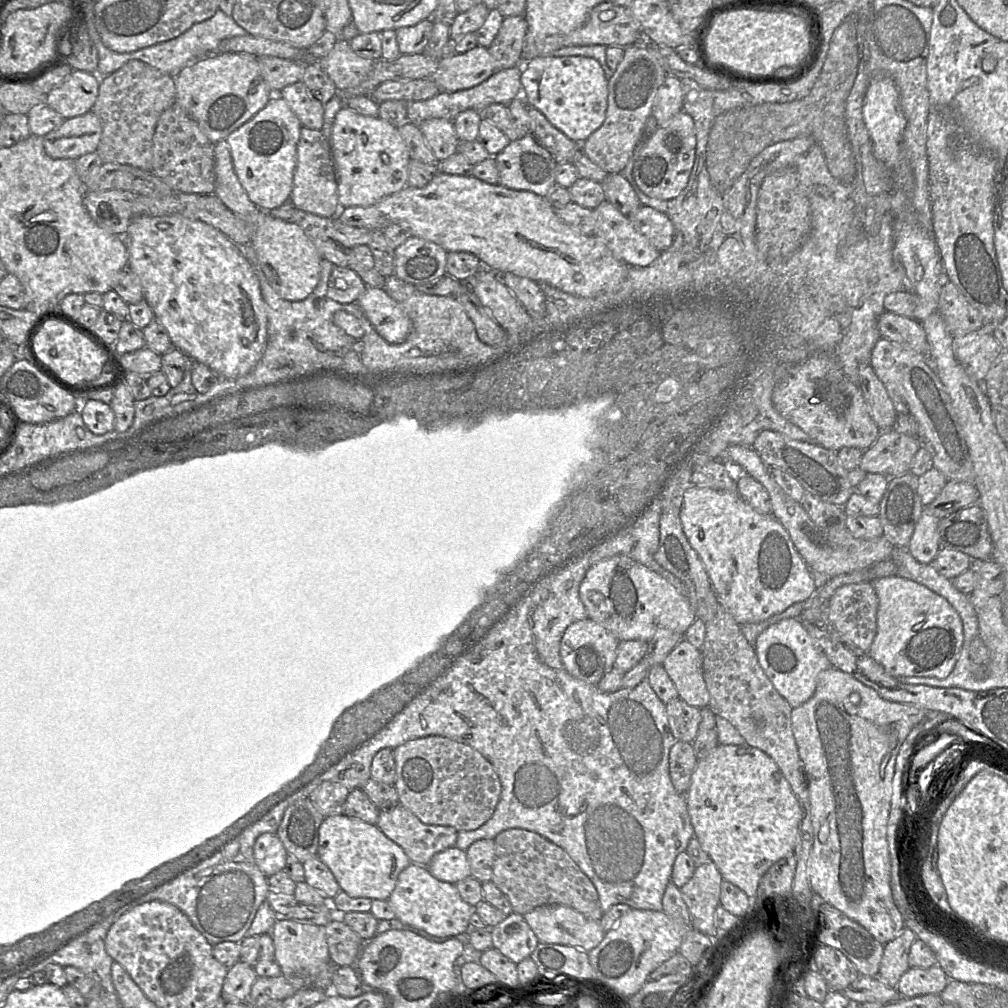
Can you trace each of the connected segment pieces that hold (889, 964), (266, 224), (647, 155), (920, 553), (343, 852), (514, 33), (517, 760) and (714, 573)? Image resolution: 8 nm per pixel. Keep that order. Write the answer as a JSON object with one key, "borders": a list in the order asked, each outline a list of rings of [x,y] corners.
{"borders":[[[[905,927],[896,938],[884,945],[878,977],[889,986],[896,987],[901,976],[910,968],[908,955],[916,939],[915,933]]],[[[227,141],[215,143],[215,190],[222,203],[237,216],[253,227],[251,245],[256,251],[259,265],[278,295],[288,301],[300,301],[307,298],[317,286],[321,276],[321,256],[312,240],[300,226],[283,219],[273,217],[249,199],[235,173],[231,151]]],[[[681,110],[644,143],[633,165],[633,178],[639,189],[651,198],[670,200],[686,187],[695,160],[696,138],[692,117]]],[[[924,507],[906,547],[913,558],[922,564],[932,564],[939,551],[938,523],[939,518]]],[[[344,814],[324,818],[319,828],[317,856],[324,862],[342,891],[353,898],[388,900],[399,873],[411,864],[403,849],[376,826]]],[[[524,16],[505,17],[502,25],[488,47],[494,59],[494,72],[512,68],[522,61],[522,49],[528,30]]],[[[660,489],[660,495],[658,497],[656,497],[647,507],[646,509],[627,527],[623,528],[622,530],[618,531],[616,534],[604,539],[603,541],[601,541],[600,543],[598,543],[597,545],[593,546],[592,548],[590,548],[589,550],[585,551],[584,553],[582,553],[581,555],[579,555],[576,558],[571,559],[570,561],[566,562],[565,564],[561,565],[560,567],[552,570],[551,572],[549,572],[548,574],[546,574],[545,576],[543,576],[540,580],[538,580],[536,582],[536,584],[531,588],[531,590],[528,592],[528,594],[526,594],[515,606],[513,606],[498,622],[496,622],[489,630],[488,632],[484,635],[484,637],[477,642],[476,644],[474,644],[473,646],[471,646],[465,653],[463,653],[462,655],[460,655],[454,662],[453,664],[449,667],[449,669],[442,675],[440,676],[438,679],[436,679],[421,695],[419,695],[417,698],[415,698],[399,715],[397,715],[383,730],[381,730],[377,735],[375,735],[372,739],[370,739],[369,741],[367,741],[366,743],[364,743],[362,746],[360,746],[358,749],[356,749],[355,751],[353,751],[352,753],[348,754],[347,756],[345,756],[343,759],[341,759],[337,764],[335,764],[333,767],[331,767],[327,772],[321,774],[319,777],[320,778],[320,783],[323,781],[330,781],[330,782],[335,782],[338,784],[341,784],[342,786],[346,787],[349,791],[354,790],[354,789],[362,789],[365,784],[369,781],[369,779],[371,778],[371,772],[370,772],[370,768],[371,768],[371,763],[373,760],[373,757],[377,754],[377,752],[379,752],[382,749],[392,749],[394,750],[396,747],[408,742],[408,741],[412,741],[412,740],[416,740],[419,738],[423,738],[423,737],[427,737],[427,736],[442,736],[442,737],[446,737],[449,738],[451,740],[466,744],[472,748],[474,748],[475,750],[477,750],[481,755],[483,755],[490,763],[491,765],[494,767],[496,773],[499,776],[500,782],[501,782],[501,794],[500,794],[500,798],[499,801],[496,805],[496,808],[492,814],[492,816],[490,817],[490,819],[484,823],[482,826],[480,826],[479,828],[475,829],[475,830],[470,830],[470,831],[461,831],[458,832],[458,836],[457,836],[457,840],[456,840],[456,844],[455,846],[461,850],[466,851],[468,849],[468,847],[475,841],[480,840],[480,839],[493,839],[502,831],[507,830],[507,829],[511,829],[511,828],[521,828],[521,829],[525,829],[525,830],[529,830],[532,832],[535,832],[539,835],[541,835],[542,837],[546,838],[547,840],[551,841],[552,843],[556,844],[557,846],[561,847],[571,858],[572,860],[579,866],[579,868],[588,876],[588,878],[591,880],[591,882],[593,883],[593,885],[595,886],[598,896],[599,896],[599,900],[601,903],[601,910],[602,910],[602,915],[607,912],[611,906],[615,905],[615,904],[627,904],[629,905],[631,908],[635,908],[635,909],[642,909],[642,910],[655,910],[655,911],[663,911],[663,904],[662,904],[662,898],[666,889],[667,884],[671,881],[671,873],[672,873],[672,868],[673,868],[673,864],[674,861],[677,857],[677,855],[681,852],[686,852],[686,848],[688,846],[688,843],[690,841],[690,839],[692,837],[694,837],[694,829],[693,826],[691,824],[691,820],[690,820],[690,816],[687,810],[687,804],[686,804],[686,794],[682,795],[679,794],[671,781],[670,778],[670,773],[669,773],[669,753],[670,750],[672,748],[672,746],[678,741],[673,734],[671,733],[670,727],[669,727],[669,722],[668,722],[668,718],[667,718],[667,713],[666,713],[666,705],[659,699],[659,697],[656,695],[656,693],[654,692],[654,690],[652,689],[651,685],[649,684],[649,682],[646,680],[646,678],[639,683],[637,686],[633,687],[633,688],[621,688],[616,692],[612,692],[612,693],[604,693],[601,692],[596,685],[594,684],[588,684],[586,682],[583,682],[579,679],[574,678],[573,676],[571,676],[564,668],[562,661],[561,661],[561,657],[560,657],[560,641],[561,638],[564,634],[564,631],[566,630],[565,626],[567,625],[567,623],[571,622],[571,618],[573,617],[579,617],[577,619],[577,621],[580,620],[584,620],[587,619],[587,611],[586,608],[584,606],[584,604],[582,603],[582,600],[580,599],[580,594],[579,594],[579,587],[581,582],[583,581],[585,574],[587,572],[587,570],[596,562],[602,560],[602,559],[606,559],[615,555],[623,555],[626,556],[642,565],[644,565],[645,567],[649,568],[650,570],[656,572],[657,574],[659,574],[661,577],[663,577],[668,583],[670,583],[675,590],[677,590],[679,592],[680,595],[686,597],[688,599],[688,589],[686,588],[686,586],[678,579],[676,578],[673,574],[671,574],[669,571],[665,570],[663,567],[661,567],[654,559],[654,554],[658,549],[659,546],[659,537],[660,537],[660,529],[659,529],[659,518],[660,518],[660,514],[661,514],[661,509],[662,509],[662,501],[661,501],[661,489]]],[[[693,485],[689,487],[683,495],[680,520],[689,544],[697,552],[705,567],[718,603],[734,618],[739,625],[759,623],[776,614],[780,614],[793,604],[807,600],[816,589],[813,577],[811,575],[811,570],[796,550],[788,532],[782,526],[782,524],[772,514],[762,515],[757,513],[753,508],[743,501],[738,492],[729,492],[724,490],[717,491],[710,488],[700,488]]]]}

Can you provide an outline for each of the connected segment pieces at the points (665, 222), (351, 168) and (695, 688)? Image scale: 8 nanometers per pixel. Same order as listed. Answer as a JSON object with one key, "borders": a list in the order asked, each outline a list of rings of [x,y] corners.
{"borders":[[[[641,205],[626,217],[658,251],[664,251],[672,244],[674,226],[666,214]]],[[[344,105],[336,114],[331,130],[330,148],[337,173],[340,208],[368,207],[408,185],[410,154],[398,127],[378,117],[364,116]]],[[[683,639],[662,666],[674,683],[680,699],[699,709],[708,707],[710,696],[703,677],[700,650]]]]}

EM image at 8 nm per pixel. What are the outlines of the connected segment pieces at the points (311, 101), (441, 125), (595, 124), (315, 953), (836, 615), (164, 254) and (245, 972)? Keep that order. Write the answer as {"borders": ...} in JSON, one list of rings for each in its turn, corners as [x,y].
{"borders":[[[[303,81],[284,87],[278,94],[290,106],[302,126],[321,130],[324,121],[324,104],[314,98]]],[[[431,118],[421,122],[419,129],[438,161],[458,152],[459,139],[453,121],[444,118]]],[[[538,56],[527,62],[521,74],[521,96],[540,111],[569,139],[581,145],[605,120],[608,79],[600,63],[586,56]]],[[[278,917],[270,931],[270,935],[275,948],[275,960],[280,966],[282,975],[297,991],[314,988],[314,981],[320,971],[326,966],[331,966],[325,926],[304,924],[287,917]]],[[[852,583],[835,591],[827,616],[843,638],[868,652],[877,632],[877,610],[873,583]]],[[[181,215],[135,217],[126,234],[123,236],[128,250],[128,270],[133,272],[140,280],[143,290],[143,299],[151,308],[155,320],[166,329],[174,348],[182,351],[187,357],[201,362],[225,378],[237,378],[249,373],[261,358],[268,338],[268,319],[266,305],[261,295],[259,281],[254,269],[242,256],[238,245],[233,243],[218,229],[200,220],[192,220]]],[[[238,961],[227,970],[221,999],[225,1003],[245,1003],[257,978],[258,976],[252,966]]]]}

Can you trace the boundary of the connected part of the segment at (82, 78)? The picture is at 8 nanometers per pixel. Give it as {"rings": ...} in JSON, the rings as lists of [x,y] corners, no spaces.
{"rings":[[[73,70],[61,86],[47,93],[45,105],[64,119],[83,115],[92,110],[100,81],[97,73]]]}

